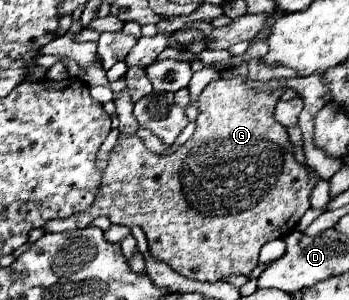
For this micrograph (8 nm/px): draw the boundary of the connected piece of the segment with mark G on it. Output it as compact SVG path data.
M243 60L231 70L239 74L235 78L219 78L207 84L201 92L197 106L199 118L195 134L167 156L151 152L139 136L119 134L115 148L109 152L107 168L103 172L103 184L95 196L95 202L75 216L65 220L49 220L45 232L65 232L87 228L97 216L107 216L111 224L141 226L147 236L149 250L157 262L169 264L185 278L199 282L217 282L223 274L247 276L259 262L259 250L265 242L285 238L295 230L299 218L309 210L309 194L315 186L315 178L307 174L307 166L301 166L289 144L287 130L275 120L275 104L287 88L255 90L245 82L249 62Z

